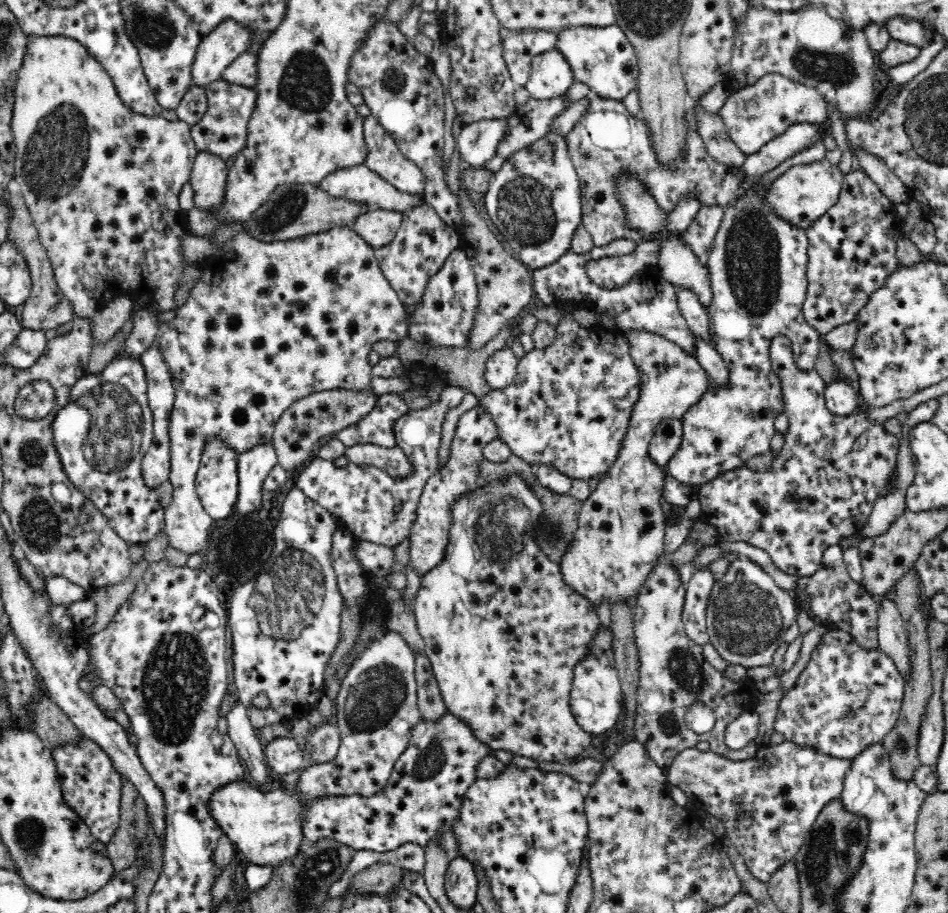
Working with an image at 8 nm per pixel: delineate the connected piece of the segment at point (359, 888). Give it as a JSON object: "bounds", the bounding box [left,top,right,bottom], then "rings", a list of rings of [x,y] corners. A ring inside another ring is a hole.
{"bounds":[348,864,402,894],"rings":[[[372,864],[370,868],[356,874],[348,886],[355,888],[355,892],[368,894],[388,894],[398,888],[402,880],[402,870],[392,864]]]}

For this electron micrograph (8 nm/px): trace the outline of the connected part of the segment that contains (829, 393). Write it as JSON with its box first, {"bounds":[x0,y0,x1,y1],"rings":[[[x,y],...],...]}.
{"bounds":[824,379,860,416],"rings":[[[843,379],[827,384],[824,397],[829,412],[836,416],[850,416],[860,403],[858,389]]]}

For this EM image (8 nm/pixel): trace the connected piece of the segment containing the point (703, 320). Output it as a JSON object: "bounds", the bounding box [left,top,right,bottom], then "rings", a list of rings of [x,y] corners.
{"bounds":[677,287,715,348],"rings":[[[684,287],[677,289],[677,305],[681,310],[682,316],[686,319],[686,324],[692,335],[696,338],[700,337],[702,341],[712,345],[715,348],[713,342],[713,336],[710,332],[710,319],[706,307],[698,301],[698,297],[694,291],[690,289],[684,289]]]}

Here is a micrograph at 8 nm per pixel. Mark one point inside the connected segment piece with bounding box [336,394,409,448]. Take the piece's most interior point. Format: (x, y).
(376, 427)

